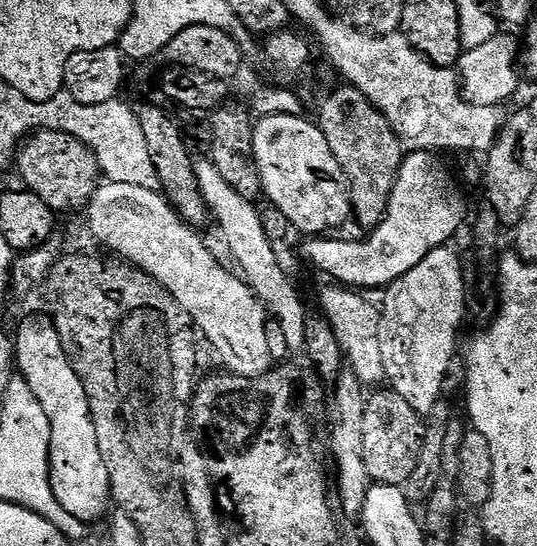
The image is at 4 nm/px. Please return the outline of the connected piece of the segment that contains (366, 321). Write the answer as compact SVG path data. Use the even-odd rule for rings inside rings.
M329 285L333 287L325 287L321 291L321 311L320 314L324 316L324 318L328 319L329 324L331 325L333 332L335 333L335 337L339 341L339 345L341 346L341 353L342 356L347 360L348 366L351 370L361 379L361 382L366 385L372 385L372 383L382 382L385 379L385 370L383 369L383 353L379 349L379 325L381 324L381 312L375 306L372 307L371 304L368 303L367 300L364 299L364 294L358 293L356 290L353 289L346 289L344 286L341 285Z

